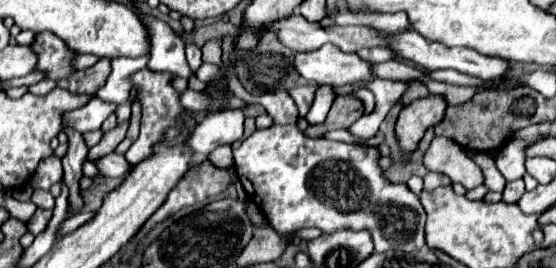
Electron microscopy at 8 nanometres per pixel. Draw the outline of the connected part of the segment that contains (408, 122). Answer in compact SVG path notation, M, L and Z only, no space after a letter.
M429 95L425 99L417 99L401 109L395 127L395 137L403 153L403 163L407 163L407 155L417 149L427 127L437 125L445 117L445 109L447 103L441 95Z

